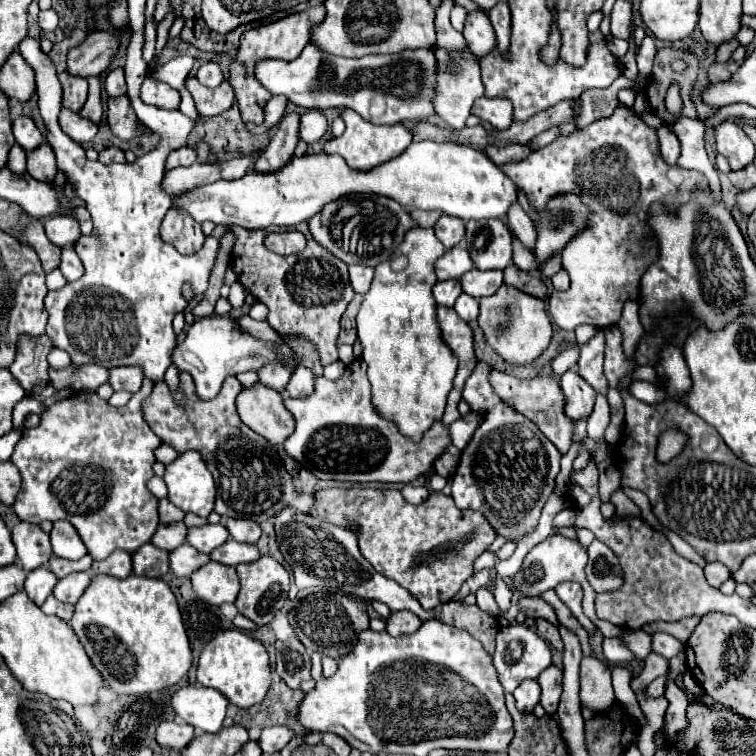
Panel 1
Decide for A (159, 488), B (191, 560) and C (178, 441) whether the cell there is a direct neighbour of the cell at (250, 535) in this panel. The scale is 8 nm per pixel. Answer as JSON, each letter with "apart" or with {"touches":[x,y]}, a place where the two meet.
{"A":"apart","B":"apart","C":{"touches":[243,518]}}

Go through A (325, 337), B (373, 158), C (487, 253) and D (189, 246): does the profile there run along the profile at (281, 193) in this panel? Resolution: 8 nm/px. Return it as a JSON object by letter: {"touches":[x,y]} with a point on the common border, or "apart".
{"A":{"touches":[248,229]},"B":{"touches":[365,170]},"C":{"touches":[484,218]},"D":{"touches":[187,214]}}

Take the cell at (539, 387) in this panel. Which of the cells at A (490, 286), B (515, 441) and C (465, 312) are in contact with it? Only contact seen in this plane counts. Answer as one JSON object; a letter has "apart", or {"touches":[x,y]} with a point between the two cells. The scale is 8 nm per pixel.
{"A":"apart","B":{"touches":[522,414]},"C":"apart"}

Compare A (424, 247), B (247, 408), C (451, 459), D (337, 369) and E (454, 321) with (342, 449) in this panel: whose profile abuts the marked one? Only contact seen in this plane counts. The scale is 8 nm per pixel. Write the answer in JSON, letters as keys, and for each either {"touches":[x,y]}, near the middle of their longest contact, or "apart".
{"A":{"touches":[386,416]},"B":{"touches":[293,418]},"C":{"touches":[438,456]},"D":{"touches":[337,379]},"E":{"touches":[443,424]}}

